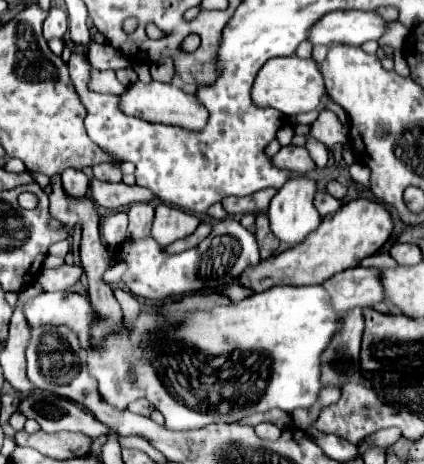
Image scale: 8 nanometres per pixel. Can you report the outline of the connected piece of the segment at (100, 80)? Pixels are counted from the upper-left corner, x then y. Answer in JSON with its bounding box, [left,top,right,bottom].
[88,67,126,95]

